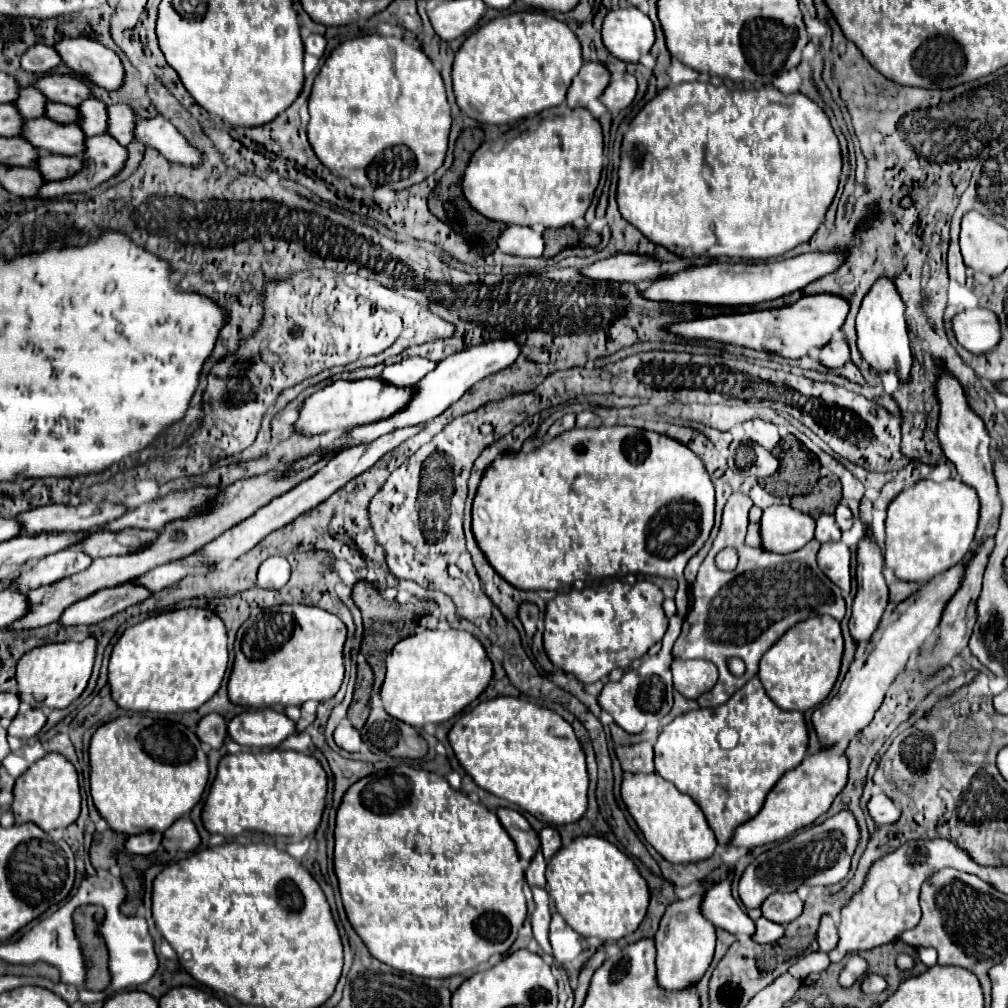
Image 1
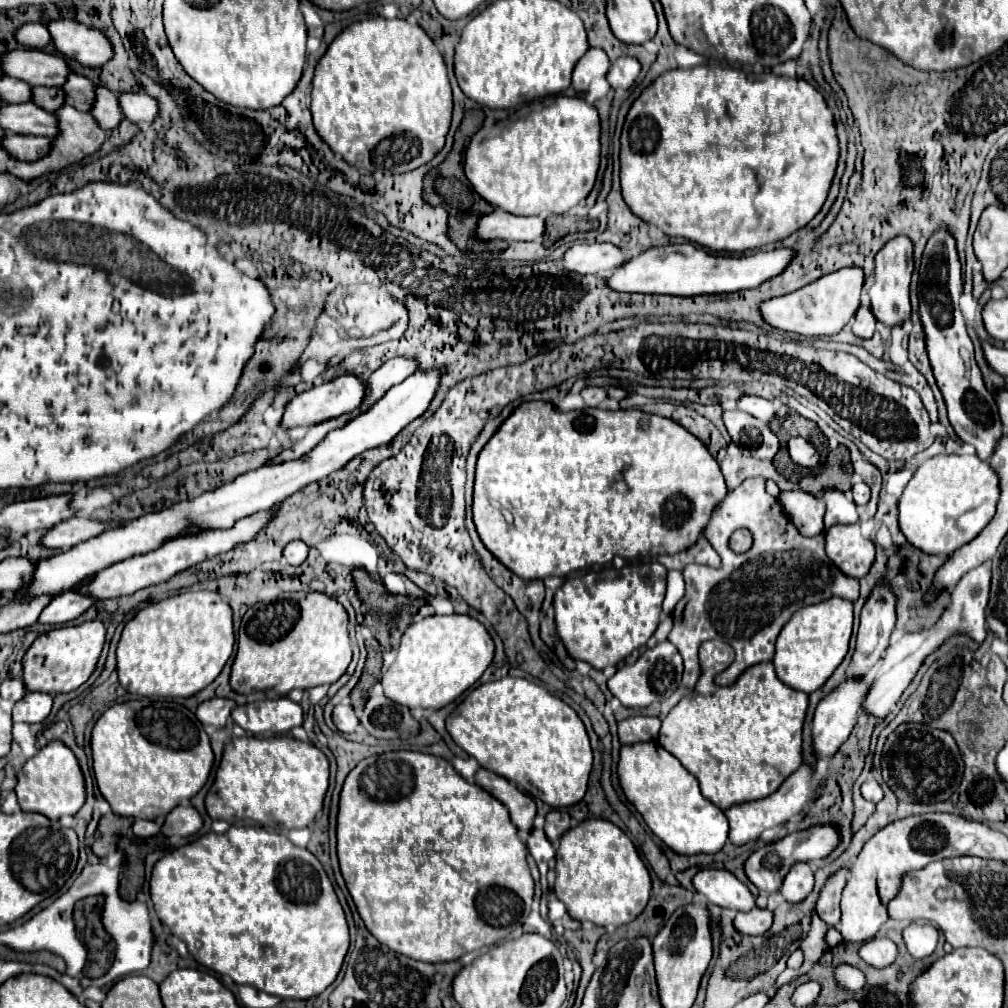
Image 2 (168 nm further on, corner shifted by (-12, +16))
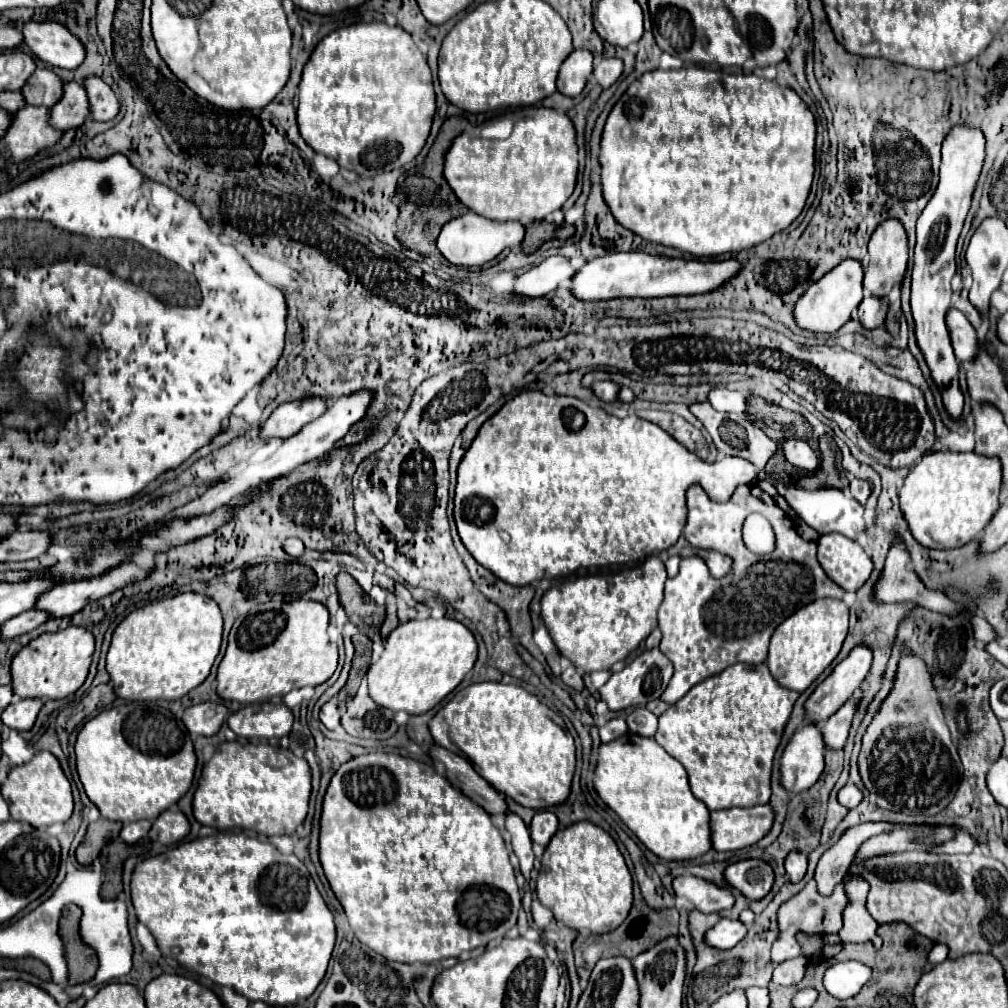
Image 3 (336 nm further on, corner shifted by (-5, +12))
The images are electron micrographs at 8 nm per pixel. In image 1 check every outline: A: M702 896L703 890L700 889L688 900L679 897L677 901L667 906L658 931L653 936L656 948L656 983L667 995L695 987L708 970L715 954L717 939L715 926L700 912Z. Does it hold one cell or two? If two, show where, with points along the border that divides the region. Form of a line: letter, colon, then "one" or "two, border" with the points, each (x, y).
A: one

